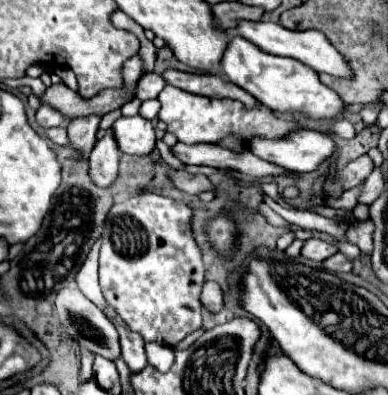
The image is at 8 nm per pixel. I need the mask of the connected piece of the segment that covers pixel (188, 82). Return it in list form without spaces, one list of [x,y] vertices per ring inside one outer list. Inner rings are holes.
[[[166,69],[162,73],[168,85],[178,87],[182,91],[190,91],[194,95],[204,95],[204,97],[216,97],[216,99],[238,99],[244,105],[254,105],[254,97],[246,93],[244,89],[238,89],[238,85],[224,81],[220,75],[198,75],[198,73],[186,73],[186,71],[176,71],[176,69]]]

